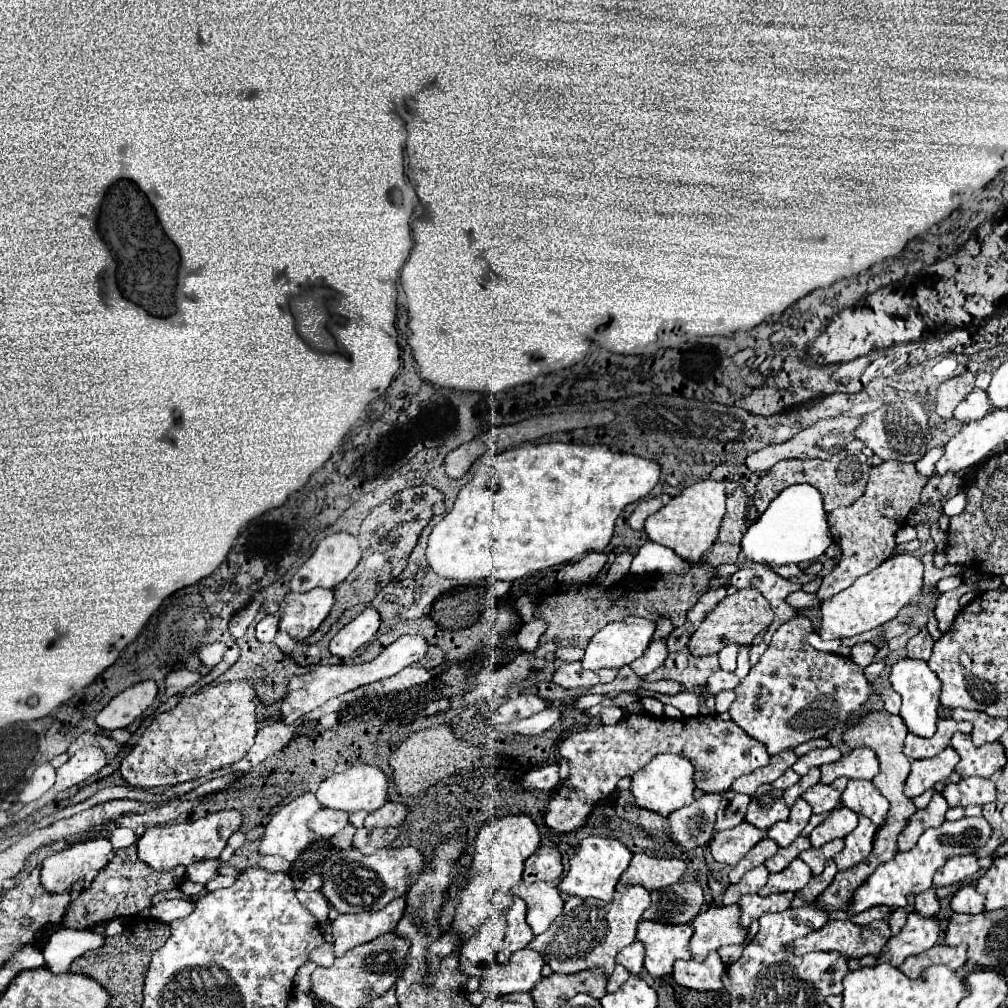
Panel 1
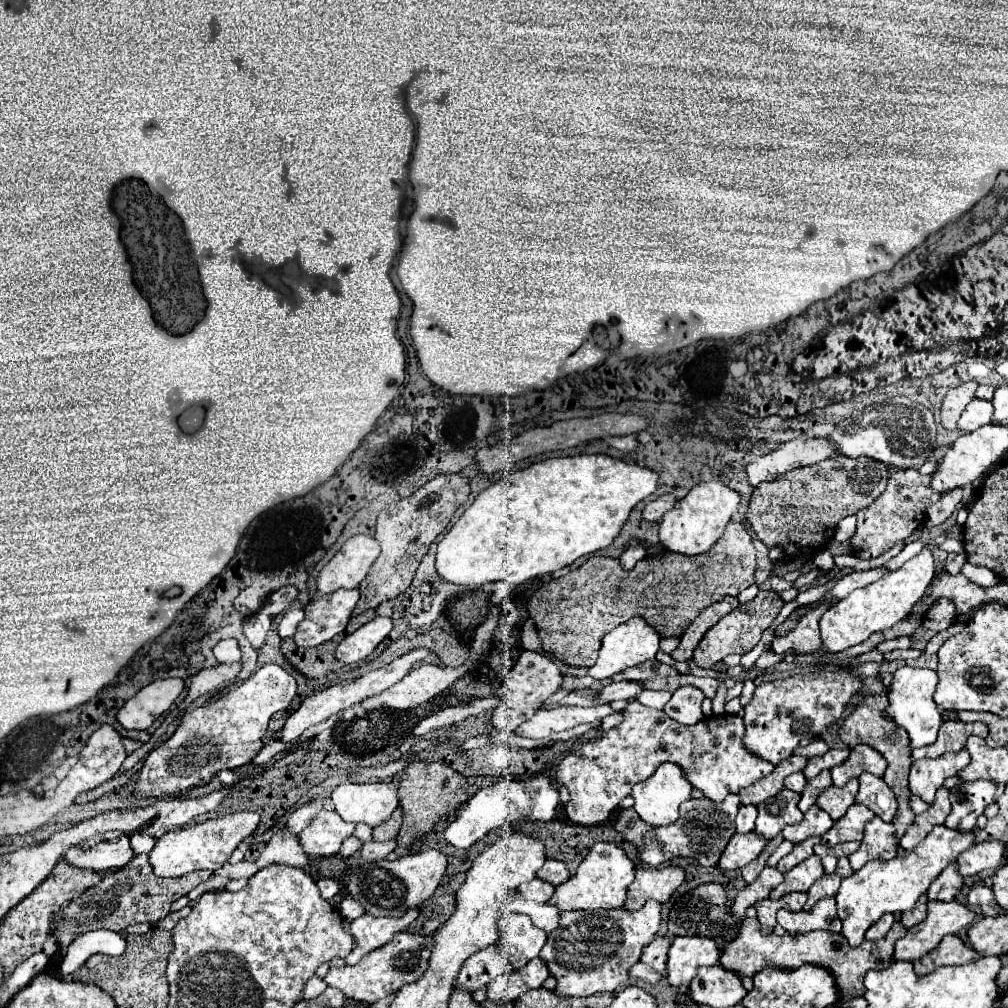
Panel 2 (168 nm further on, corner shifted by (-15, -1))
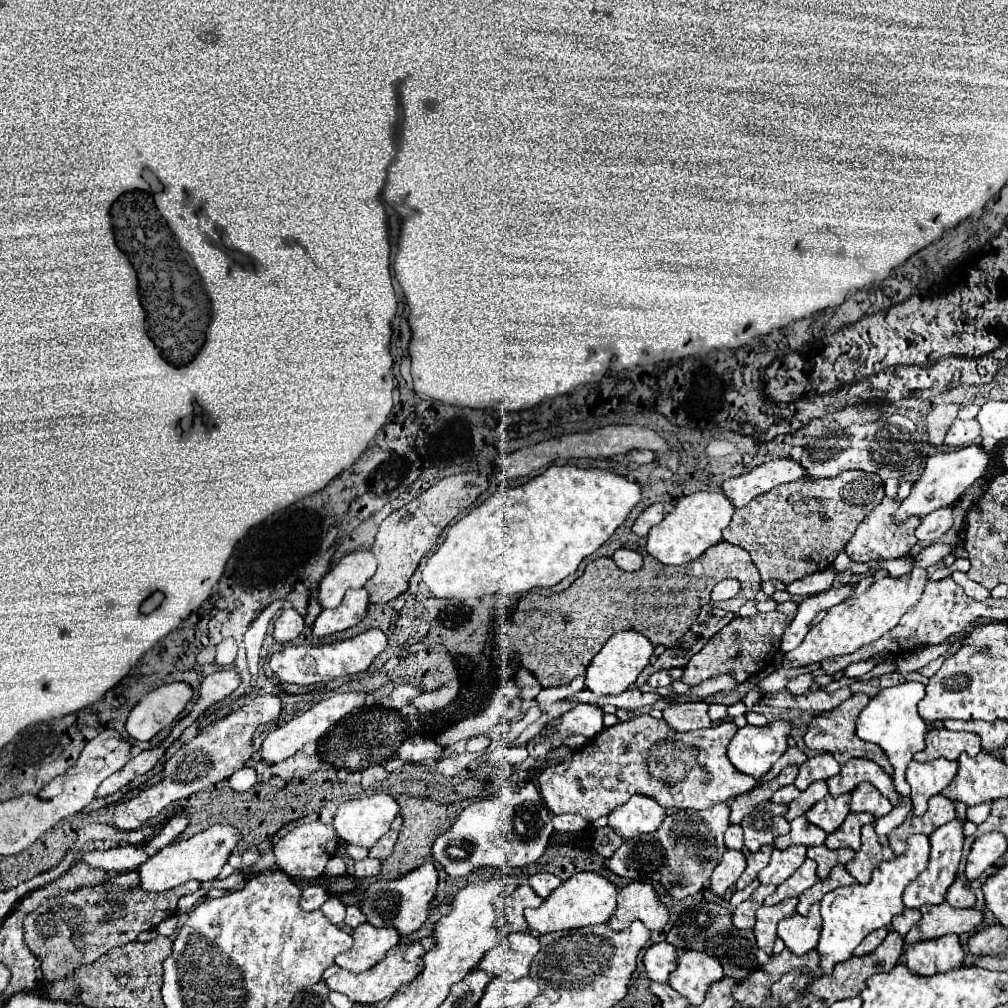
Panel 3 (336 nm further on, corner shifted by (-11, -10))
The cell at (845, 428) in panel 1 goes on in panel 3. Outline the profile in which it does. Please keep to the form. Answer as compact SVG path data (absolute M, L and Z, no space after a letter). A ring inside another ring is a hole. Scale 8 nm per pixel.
M776 458L762 466L752 468L748 474L728 478L722 484L722 488L724 488L724 494L730 498L730 502L736 508L740 508L750 500L754 500L756 496L766 494L770 488L784 482L798 480L802 476L804 476L804 468L800 468L800 462L792 458Z

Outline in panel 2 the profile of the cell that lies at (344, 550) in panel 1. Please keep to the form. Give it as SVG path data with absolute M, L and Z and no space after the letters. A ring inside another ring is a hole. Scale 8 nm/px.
M354 535L342 549L324 565L318 577L320 593L334 593L338 589L354 589L368 575L376 557L380 555L380 545L374 537Z

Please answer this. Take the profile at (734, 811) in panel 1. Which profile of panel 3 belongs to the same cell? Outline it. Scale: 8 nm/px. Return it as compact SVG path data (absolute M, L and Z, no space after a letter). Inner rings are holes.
M730 824L728 830L726 830L726 836L724 836L724 842L726 842L726 848L732 848L732 850L742 850L744 848L744 838L742 838L742 828L740 824Z

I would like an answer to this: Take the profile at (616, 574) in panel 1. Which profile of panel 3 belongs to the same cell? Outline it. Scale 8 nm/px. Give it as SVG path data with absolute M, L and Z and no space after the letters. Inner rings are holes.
M628 548L616 550L614 556L612 556L612 560L614 560L622 570L626 570L626 572L634 572L634 570L638 570L638 568L642 566L642 556L640 556L638 552L634 552L634 550L628 550Z

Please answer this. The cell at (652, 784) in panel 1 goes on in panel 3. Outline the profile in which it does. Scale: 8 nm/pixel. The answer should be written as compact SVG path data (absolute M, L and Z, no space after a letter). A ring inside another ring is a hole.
M636 794L626 804L608 814L608 826L612 826L622 838L634 838L638 834L654 832L664 818L666 810L656 800L644 794Z

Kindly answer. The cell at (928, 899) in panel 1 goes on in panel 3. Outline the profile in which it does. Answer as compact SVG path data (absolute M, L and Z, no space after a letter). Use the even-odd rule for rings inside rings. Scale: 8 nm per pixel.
M960 818L950 820L948 824L936 828L936 832L932 832L930 836L930 864L928 868L906 888L904 892L904 906L906 908L920 908L924 904L942 904L946 900L946 892L948 888L954 884L956 880L956 872L958 872L958 864L962 858L962 844L964 844L964 822Z

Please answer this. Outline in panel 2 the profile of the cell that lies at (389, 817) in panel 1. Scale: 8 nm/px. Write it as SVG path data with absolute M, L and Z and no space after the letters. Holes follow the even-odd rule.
M398 807L386 823L382 823L380 827L374 827L374 841L392 841L392 839L396 839L398 831L400 831L400 825L402 825L402 809Z

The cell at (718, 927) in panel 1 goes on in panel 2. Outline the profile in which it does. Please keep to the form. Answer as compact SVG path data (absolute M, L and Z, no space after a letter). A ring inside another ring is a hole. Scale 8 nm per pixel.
M746 917L740 925L740 935L738 939L734 939L720 957L720 963L724 965L724 969L734 971L740 979L744 977L754 977L756 973L760 973L766 965L770 967L778 967L778 969L798 969L802 965L818 965L824 967L828 971L832 971L836 987L840 991L840 999L836 1005L846 1003L848 999L854 997L862 997L864 995L864 975L872 969L886 969L892 963L892 955L894 955L894 943L904 937L906 929L896 921L892 925L892 929L888 931L888 935L884 939L878 941L864 941L860 947L848 947L848 943L844 943L844 937L840 937L838 933L830 933L830 931L812 931L812 933L804 933L804 935L762 935L760 931L760 923L756 919Z

